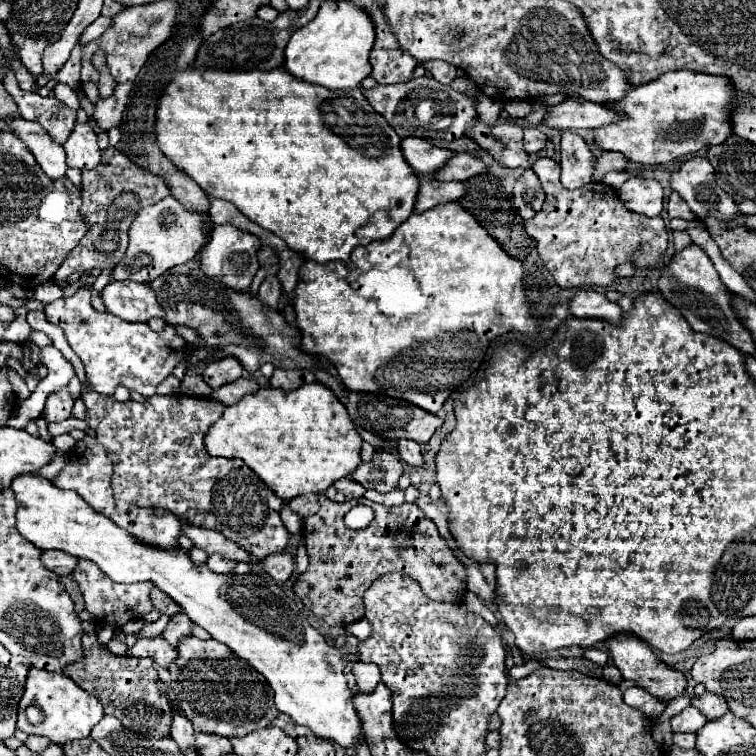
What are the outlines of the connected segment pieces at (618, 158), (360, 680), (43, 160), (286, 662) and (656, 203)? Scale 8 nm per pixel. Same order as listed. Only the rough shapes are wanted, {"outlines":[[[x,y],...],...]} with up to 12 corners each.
{"outlines":[[[617,151],[597,157],[593,181],[601,181],[607,171],[625,171],[629,159]],[[355,661],[359,691],[371,691],[381,681],[379,665]],[[17,119],[11,131],[23,139],[51,179],[65,179],[63,145],[37,123]],[[11,481],[17,531],[153,581],[293,723],[365,743],[343,655],[261,575],[139,543],[75,491]],[[631,177],[617,189],[627,209],[657,217],[663,187],[655,179]]]}

